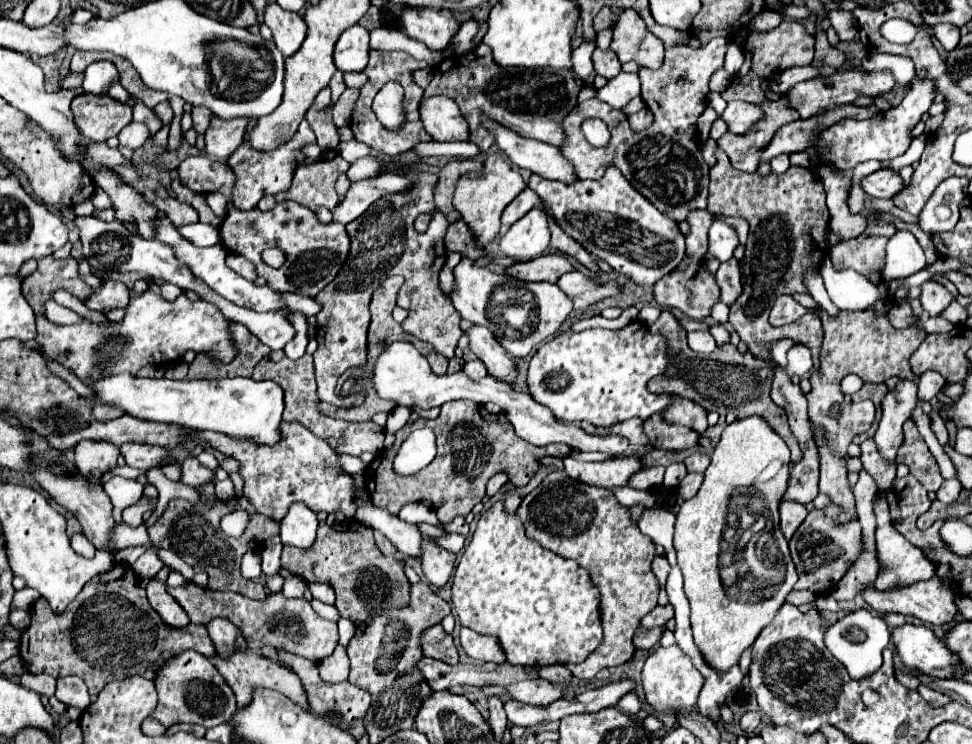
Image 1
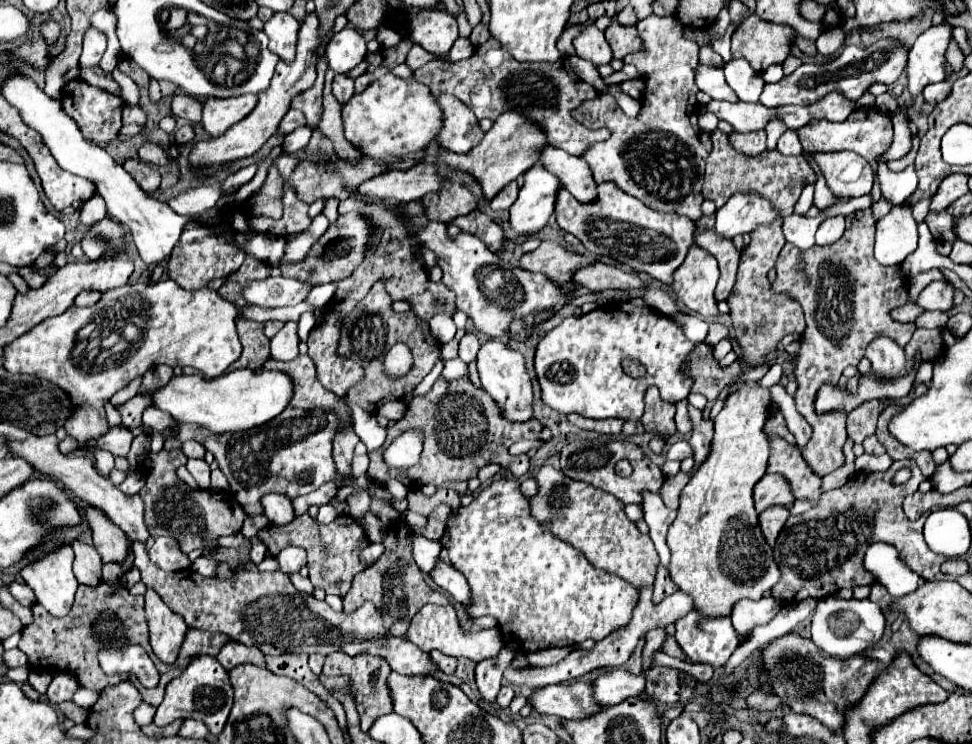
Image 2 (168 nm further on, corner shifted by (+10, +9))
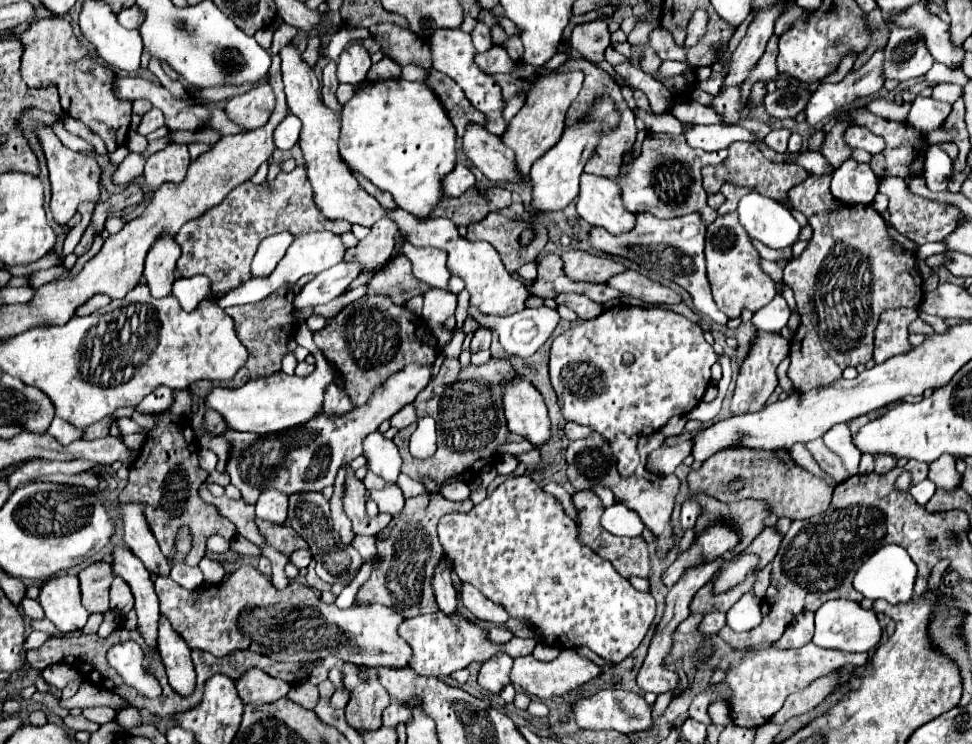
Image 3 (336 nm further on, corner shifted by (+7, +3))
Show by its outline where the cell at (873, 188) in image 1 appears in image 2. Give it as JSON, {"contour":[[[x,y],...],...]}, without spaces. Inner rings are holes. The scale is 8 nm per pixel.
{"contour":[[[819,152],[815,154],[827,186],[841,198],[857,198],[869,194],[875,182],[875,170],[865,158],[853,152]]]}

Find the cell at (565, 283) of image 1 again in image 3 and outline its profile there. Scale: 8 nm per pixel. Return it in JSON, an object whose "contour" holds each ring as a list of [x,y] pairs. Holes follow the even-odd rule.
{"contour":[[[624,270],[616,276],[612,276],[606,284],[610,288],[620,290],[626,296],[640,298],[642,302],[648,302],[648,304],[658,304],[658,302],[678,304],[678,302],[682,302],[682,298],[676,292],[672,292],[670,288],[666,288],[634,270]]]}

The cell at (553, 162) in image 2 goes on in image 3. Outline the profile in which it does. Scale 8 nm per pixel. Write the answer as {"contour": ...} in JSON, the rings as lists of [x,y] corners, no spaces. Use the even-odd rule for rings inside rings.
{"contour":[[[582,174],[580,194],[576,204],[578,216],[588,224],[602,226],[612,234],[632,230],[634,214],[620,204],[620,188],[612,184],[612,178]]]}

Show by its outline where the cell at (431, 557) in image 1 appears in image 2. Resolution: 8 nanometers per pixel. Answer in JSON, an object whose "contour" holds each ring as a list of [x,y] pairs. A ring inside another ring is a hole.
{"contour":[[[439,560],[435,570],[431,572],[431,578],[437,586],[441,586],[445,592],[449,592],[455,598],[455,602],[467,606],[473,600],[469,596],[467,578],[463,574],[459,574],[459,570],[455,570],[451,564],[445,564],[443,560]]]}

